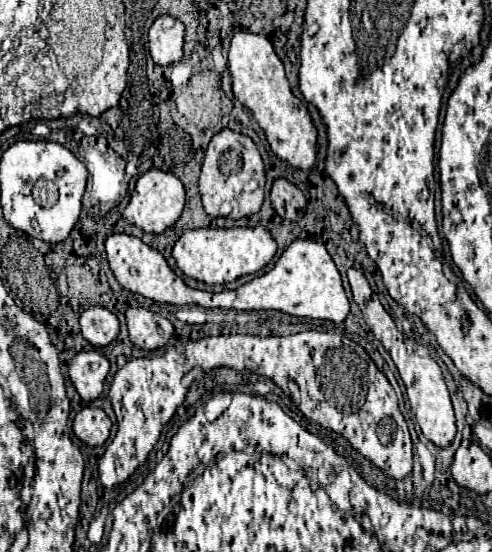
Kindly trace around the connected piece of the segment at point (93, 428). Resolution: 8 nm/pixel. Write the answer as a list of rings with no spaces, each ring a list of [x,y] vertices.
[[[83,407],[75,419],[73,419],[73,431],[75,435],[91,445],[91,447],[99,447],[107,441],[109,431],[111,431],[111,421],[105,415],[103,409],[97,407]]]

